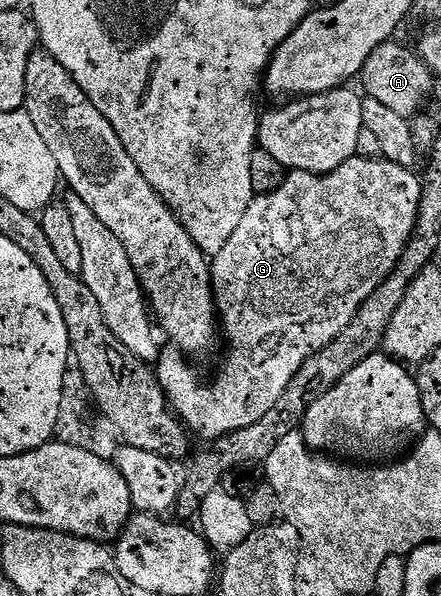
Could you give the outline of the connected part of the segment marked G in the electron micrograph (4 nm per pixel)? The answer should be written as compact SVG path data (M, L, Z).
M356 156L350 158L345 164L341 164L341 168L328 174L310 174L304 170L292 170L288 173L285 184L281 184L281 188L277 188L277 192L255 195L245 212L245 217L241 220L241 225L234 230L233 236L229 236L229 244L225 244L225 248L221 248L221 252L213 255L209 262L211 287L215 289L217 318L221 323L222 337L223 334L227 337L227 355L223 358L219 379L212 386L207 382L202 382L198 372L187 363L188 355L178 348L164 349L157 361L160 386L167 396L169 406L192 435L200 434L201 437L207 438L206 440L214 440L220 438L222 434L237 432L241 428L249 428L253 424L257 424L257 420L261 420L261 416L265 416L265 412L269 412L269 408L273 408L273 404L277 404L281 392L285 392L285 388L289 388L289 380L293 380L293 376L297 376L301 364L305 364L305 360L309 360L309 356L321 352L321 348L325 348L325 344L332 342L341 332L341 328L345 328L349 324L349 320L353 320L353 316L357 316L361 304L365 304L365 300L369 300L369 296L373 296L376 288L391 275L397 261L396 251L391 251L383 243L383 234L399 234L400 243L406 244L411 241L420 225L420 223L418 224L419 205L422 202L424 205L425 202L425 186L421 178L421 183L419 183L415 172L414 169L398 166L383 158Z

